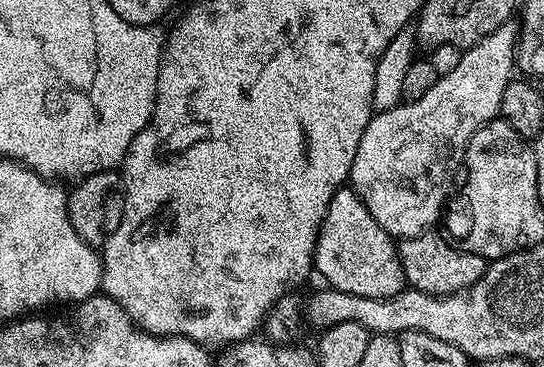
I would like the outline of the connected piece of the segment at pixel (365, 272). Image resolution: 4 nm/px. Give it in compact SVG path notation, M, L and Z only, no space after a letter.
M343 185L328 205L328 213L320 225L320 233L314 246L313 270L317 274L319 271L327 279L325 282L329 286L344 293L356 293L356 297L391 299L407 286L395 240L378 224L376 217L372 217L372 213L368 213L364 201L360 201L360 197L354 192L354 188L349 185Z

